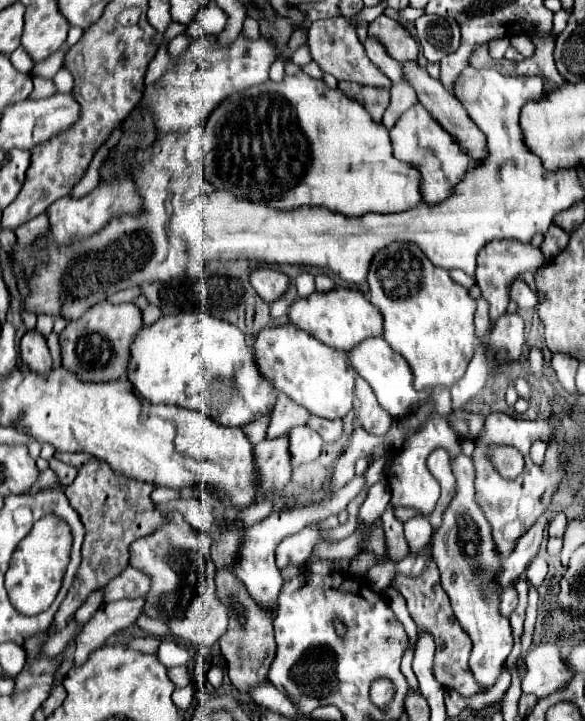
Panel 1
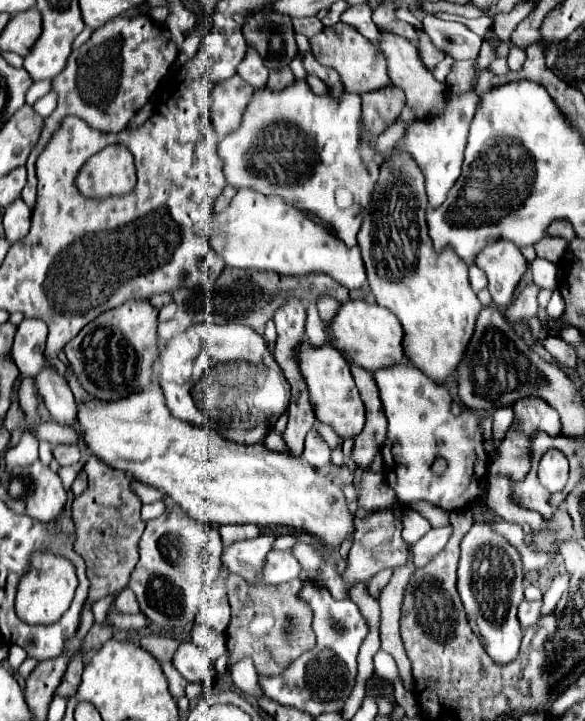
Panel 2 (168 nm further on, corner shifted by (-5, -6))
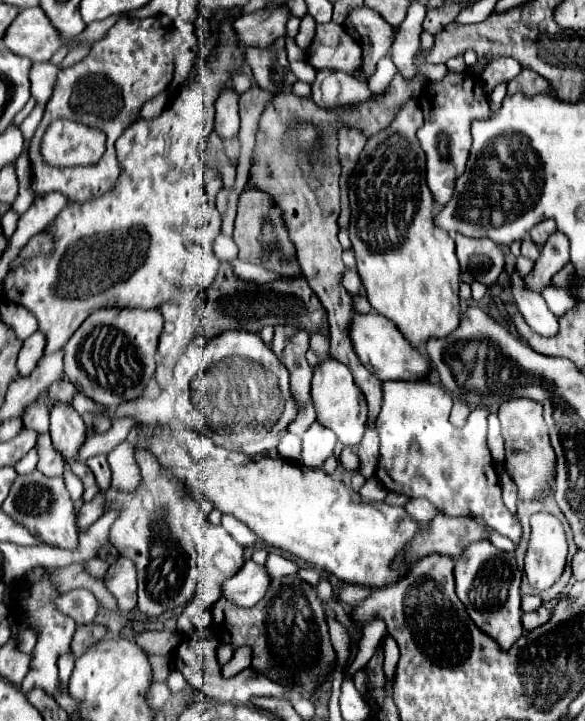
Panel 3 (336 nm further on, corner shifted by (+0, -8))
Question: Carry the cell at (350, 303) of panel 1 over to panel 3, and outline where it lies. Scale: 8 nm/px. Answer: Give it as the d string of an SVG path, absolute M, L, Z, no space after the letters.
M379 313L353 315L351 339L361 363L365 363L365 367L369 367L369 371L381 381L421 381L429 371L429 359L425 359L425 355L401 335L401 331Z

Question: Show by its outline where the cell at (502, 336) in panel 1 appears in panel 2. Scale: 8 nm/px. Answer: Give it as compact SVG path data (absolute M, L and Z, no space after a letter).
M532 283L532 285L526 285L522 289L522 293L512 301L512 305L506 309L504 317L510 321L510 323L526 323L530 317L534 317L538 313L538 301L536 301L536 295L538 295L538 287Z

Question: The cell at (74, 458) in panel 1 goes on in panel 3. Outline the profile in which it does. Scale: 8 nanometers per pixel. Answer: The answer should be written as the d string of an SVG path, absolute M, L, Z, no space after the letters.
M39 435L37 439L37 453L39 453L39 461L37 461L37 469L47 475L47 477L57 477L63 475L65 471L65 461L61 459L61 455L57 455L57 451L51 445L51 437Z

